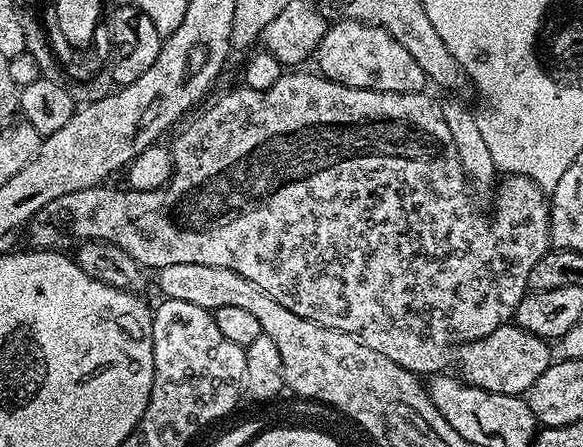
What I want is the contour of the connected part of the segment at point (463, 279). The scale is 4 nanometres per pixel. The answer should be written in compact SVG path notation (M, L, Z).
M284 72L273 88L238 88L221 95L212 106L204 105L194 115L196 118L169 142L171 178L163 189L110 190L110 185L104 184L49 200L49 204L38 210L25 227L25 233L31 237L30 245L36 250L67 252L81 242L112 242L117 248L129 252L140 266L152 266L155 272L169 264L210 264L213 268L229 268L229 272L237 272L237 276L245 276L245 280L257 284L261 292L273 296L273 300L289 308L289 312L297 312L297 316L313 324L352 334L361 344L373 348L373 352L381 352L381 356L389 356L393 364L401 364L401 368L410 374L430 376L446 371L447 357L450 354L452 357L453 348L464 342L481 340L514 319L515 309L521 304L523 295L528 293L529 271L552 249L548 195L533 180L520 174L508 174L494 191L495 211L491 218L483 219L471 203L472 191L461 162L457 160L457 144L453 144L453 132L449 132L445 124L442 105L438 101L435 103L427 92L406 94L362 90L331 82L318 72L295 73L299 72Z

